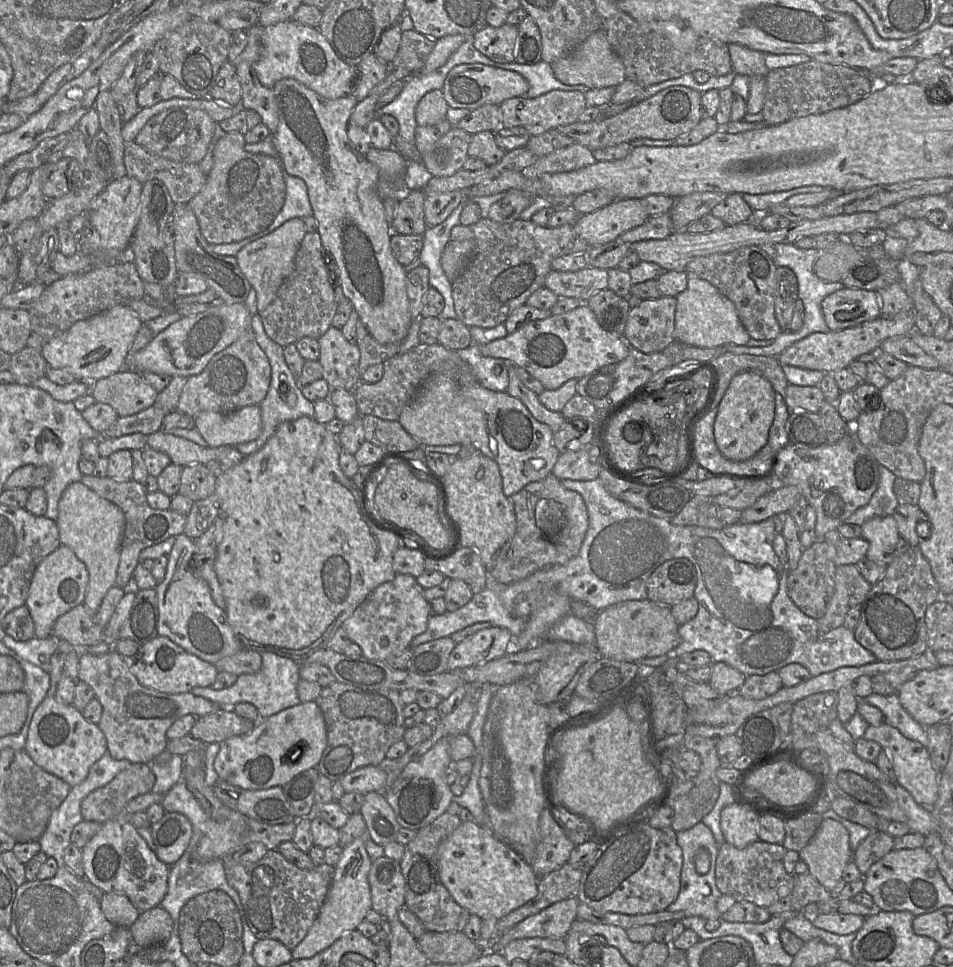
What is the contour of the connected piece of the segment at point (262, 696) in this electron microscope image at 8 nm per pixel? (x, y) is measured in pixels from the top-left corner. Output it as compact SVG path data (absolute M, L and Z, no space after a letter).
M263 652L261 669L255 674L241 674L237 681L230 687L215 690L212 687L194 687L190 692L217 704L220 708L231 708L240 702L254 705L258 710L259 718L267 718L284 709L295 706L301 701L298 696L297 686L300 677L300 662L291 658L277 655L272 652Z

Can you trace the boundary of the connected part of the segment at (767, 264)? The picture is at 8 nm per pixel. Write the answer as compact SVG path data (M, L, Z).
M751 245L738 248L728 253L696 257L687 264L685 272L692 272L699 278L708 281L733 302L739 320L750 338L773 341L782 332L775 316L776 268L774 261L766 254L761 246Z

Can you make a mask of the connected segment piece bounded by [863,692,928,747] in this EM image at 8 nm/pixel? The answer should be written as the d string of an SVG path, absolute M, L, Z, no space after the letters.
M873 692L863 701L878 708L884 715L884 722L897 728L906 738L927 746L926 727L903 708L897 694L884 696Z

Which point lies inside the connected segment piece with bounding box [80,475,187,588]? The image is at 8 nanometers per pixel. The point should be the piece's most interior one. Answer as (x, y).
(145, 526)

